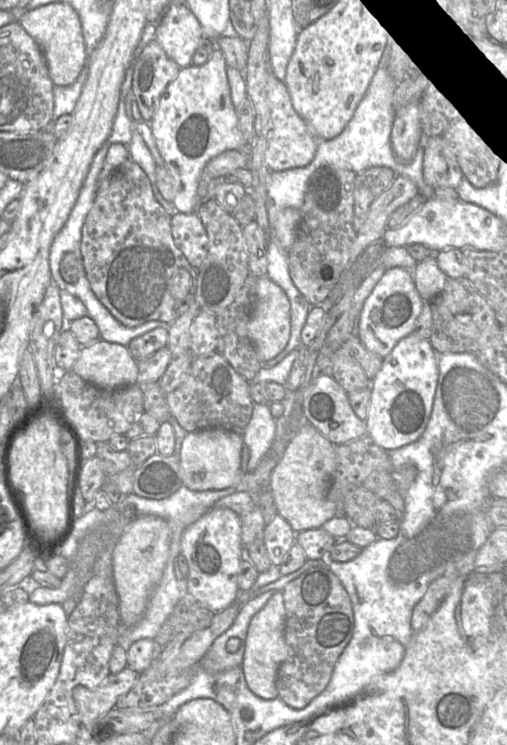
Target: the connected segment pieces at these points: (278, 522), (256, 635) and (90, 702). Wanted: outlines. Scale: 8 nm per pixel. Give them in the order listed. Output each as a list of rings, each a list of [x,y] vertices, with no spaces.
[[[279,514],[264,528],[263,543],[273,566],[279,567],[286,559],[292,545],[296,542],[295,532]]]
[[[276,592],[253,616],[249,624],[246,647],[241,664],[248,688],[256,696],[271,700],[278,696],[276,688],[277,672],[288,656],[288,646],[284,637],[286,612],[282,592]]]
[[[124,668],[117,674],[109,674],[96,689],[77,685],[72,690],[81,725],[88,726],[115,708],[117,701],[135,684],[139,673]]]

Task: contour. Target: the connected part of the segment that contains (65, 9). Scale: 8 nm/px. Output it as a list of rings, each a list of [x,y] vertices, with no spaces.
[[[50,3],[23,14],[18,22],[41,48],[49,76],[56,86],[68,86],[76,81],[87,65],[82,25],[77,12],[66,3]]]

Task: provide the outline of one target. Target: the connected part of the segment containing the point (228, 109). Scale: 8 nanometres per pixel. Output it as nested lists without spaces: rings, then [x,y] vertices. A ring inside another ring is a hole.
[[[216,48],[205,64],[180,69],[163,91],[149,123],[156,147],[173,180],[172,203],[180,213],[197,210],[201,202],[197,194],[198,185],[207,162],[226,150],[239,150],[241,144],[226,68],[222,52]]]

